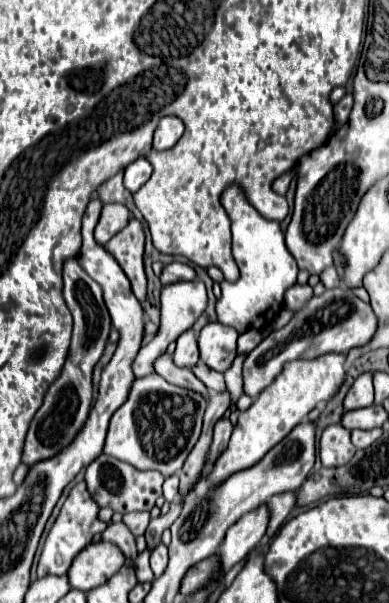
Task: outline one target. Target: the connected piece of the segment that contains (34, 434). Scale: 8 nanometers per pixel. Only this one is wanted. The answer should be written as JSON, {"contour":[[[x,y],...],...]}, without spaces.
{"contour":[[[68,260],[64,264],[64,300],[74,316],[72,344],[62,374],[48,388],[44,404],[36,412],[36,418],[28,430],[24,444],[24,464],[38,464],[42,460],[54,458],[66,446],[70,446],[78,432],[84,428],[92,408],[92,370],[104,354],[112,328],[110,314],[102,298],[102,288],[82,270],[78,260]]]}

